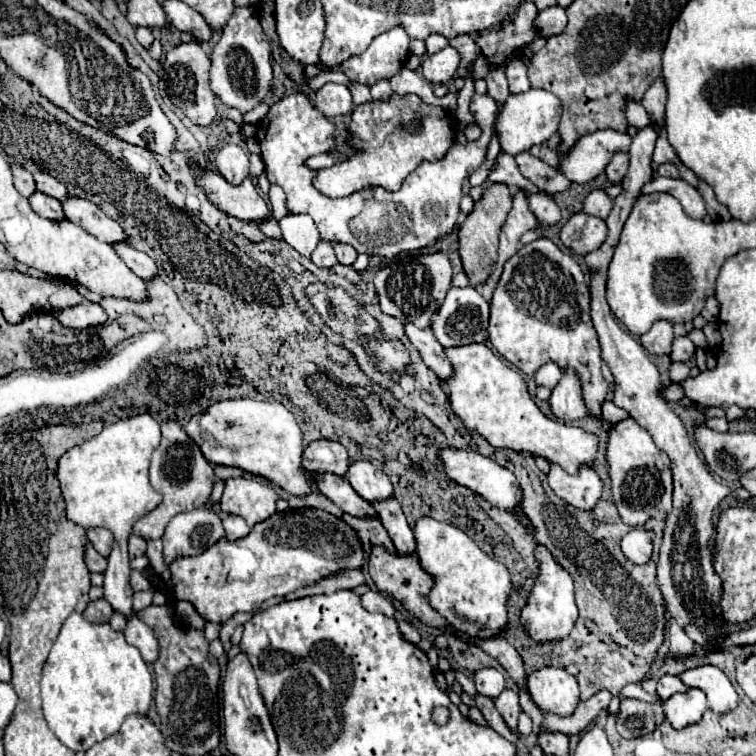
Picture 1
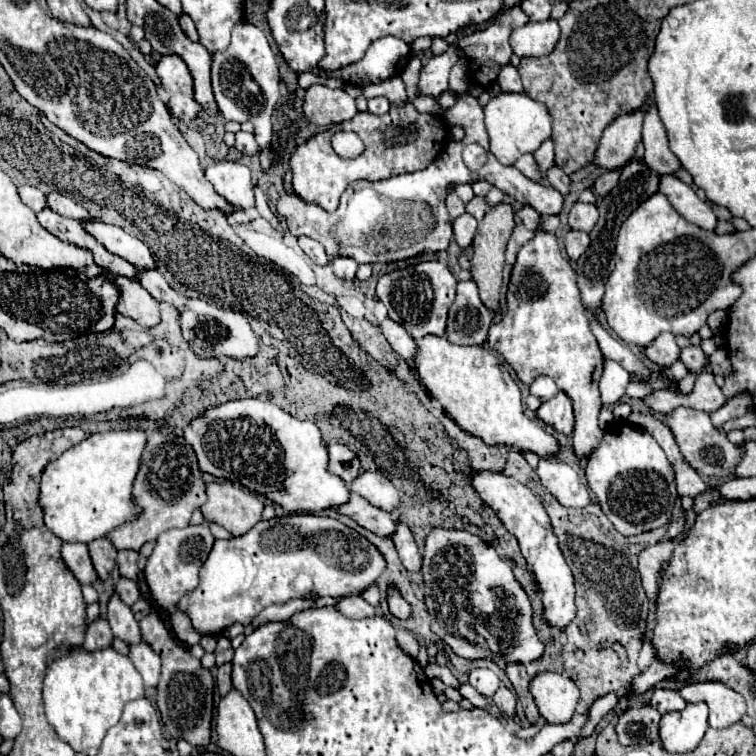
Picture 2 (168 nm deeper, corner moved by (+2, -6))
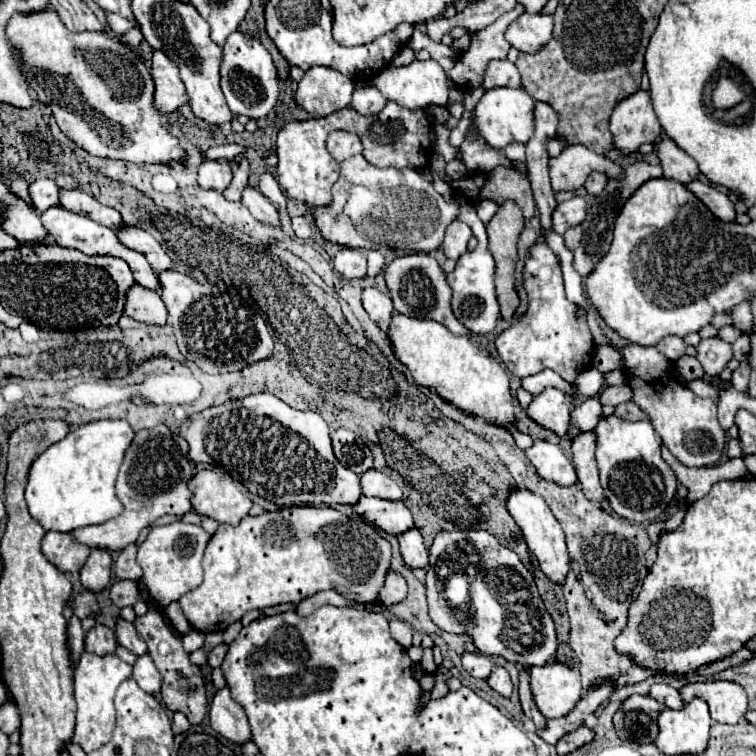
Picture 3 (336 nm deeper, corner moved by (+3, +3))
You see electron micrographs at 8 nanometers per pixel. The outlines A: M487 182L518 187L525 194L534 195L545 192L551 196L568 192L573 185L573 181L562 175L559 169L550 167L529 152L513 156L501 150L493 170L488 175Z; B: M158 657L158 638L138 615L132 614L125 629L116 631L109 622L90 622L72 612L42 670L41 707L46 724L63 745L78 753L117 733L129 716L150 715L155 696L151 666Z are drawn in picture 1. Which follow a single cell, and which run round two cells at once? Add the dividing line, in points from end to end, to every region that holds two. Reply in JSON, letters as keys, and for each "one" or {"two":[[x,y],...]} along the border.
{"A":{"two":[[515,156],[514,159],[519,172],[543,191]]},"B":{"two":[[123,631],[124,638],[150,666]]}}

